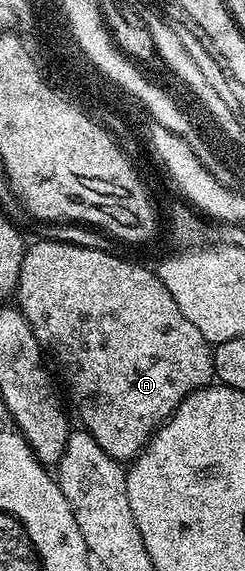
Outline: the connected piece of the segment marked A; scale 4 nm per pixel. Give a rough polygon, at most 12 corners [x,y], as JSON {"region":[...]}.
{"region":[[53,240],[16,305],[123,464],[215,381],[138,262]]}

